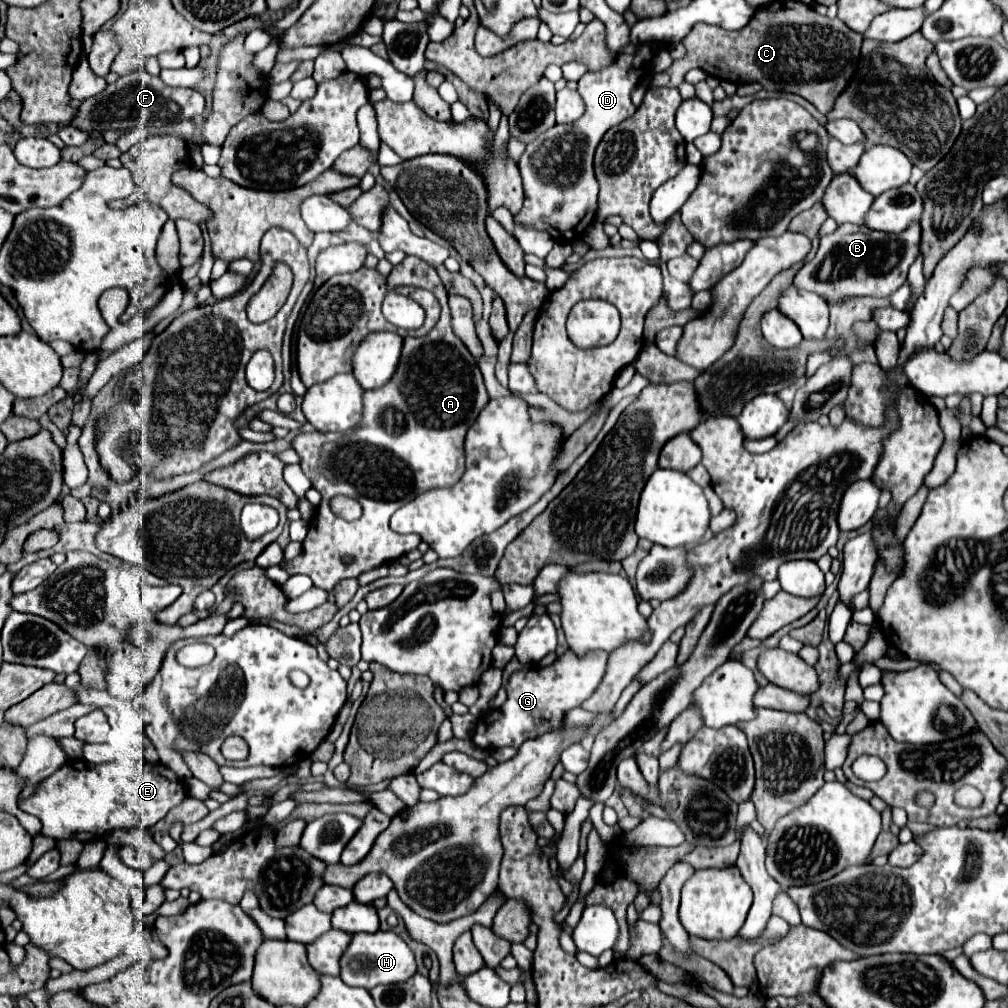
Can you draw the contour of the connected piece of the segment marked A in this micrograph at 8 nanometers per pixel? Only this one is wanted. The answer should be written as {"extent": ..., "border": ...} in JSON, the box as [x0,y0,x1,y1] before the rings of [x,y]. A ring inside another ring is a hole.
{"extent":[283,256,489,592],"border":[[[407,256],[401,264],[397,264],[391,274],[387,276],[387,282],[391,288],[395,286],[415,286],[425,288],[433,292],[441,304],[441,318],[435,324],[435,328],[423,336],[423,338],[405,338],[401,364],[391,378],[391,382],[377,390],[367,390],[363,394],[363,420],[361,426],[355,432],[347,432],[341,436],[333,434],[299,434],[293,442],[293,448],[301,456],[301,468],[313,482],[313,488],[321,492],[323,500],[319,508],[315,510],[315,516],[311,520],[307,538],[303,540],[303,552],[293,562],[283,562],[285,570],[289,574],[307,574],[315,586],[331,592],[331,588],[337,584],[337,580],[343,578],[355,578],[361,572],[367,572],[375,566],[381,566],[385,560],[395,560],[409,550],[415,550],[421,538],[417,534],[397,534],[389,528],[389,518],[393,512],[401,506],[405,506],[409,500],[419,496],[421,492],[427,492],[429,488],[449,488],[461,480],[465,474],[465,434],[471,428],[473,420],[477,420],[479,412],[489,402],[489,394],[483,384],[481,370],[477,368],[477,360],[467,352],[465,344],[455,336],[451,328],[451,312],[447,304],[447,290],[437,276],[437,272],[425,264],[417,256]],[[333,496],[349,496],[355,498],[363,506],[363,516],[355,522],[341,520],[331,512],[331,498]],[[351,556],[351,562],[347,564],[343,558]]]}

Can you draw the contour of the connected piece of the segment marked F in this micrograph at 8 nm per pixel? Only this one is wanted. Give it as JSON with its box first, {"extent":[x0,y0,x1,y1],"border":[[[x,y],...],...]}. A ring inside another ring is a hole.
{"extent":[73,70,205,134],"border":[[[135,70],[127,76],[121,76],[117,82],[109,84],[105,92],[97,94],[95,98],[83,100],[77,118],[73,120],[75,126],[93,134],[105,130],[123,130],[141,122],[145,126],[165,126],[171,120],[185,120],[201,116],[205,110],[205,98],[191,88],[171,88],[161,82],[161,78],[149,76],[147,70]]]}

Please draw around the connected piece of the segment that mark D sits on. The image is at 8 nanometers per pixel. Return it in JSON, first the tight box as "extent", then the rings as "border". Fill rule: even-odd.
{"extent":[515,42,665,242],"border":[[[643,42],[635,54],[617,54],[613,64],[609,64],[609,68],[583,74],[583,78],[579,80],[579,88],[577,90],[583,96],[585,114],[577,122],[573,122],[573,124],[557,124],[557,126],[549,128],[545,134],[541,134],[537,140],[533,140],[527,146],[525,154],[519,160],[519,170],[521,170],[523,188],[525,188],[525,206],[515,216],[517,222],[531,224],[537,230],[545,230],[559,242],[567,242],[567,240],[579,238],[587,230],[587,226],[595,218],[597,192],[599,192],[599,186],[597,186],[597,180],[595,180],[595,174],[593,174],[593,154],[595,154],[595,148],[597,148],[599,140],[603,138],[603,134],[611,126],[617,126],[627,116],[635,114],[637,108],[631,102],[631,92],[641,82],[641,76],[645,74],[645,64],[643,64],[645,62],[645,50],[649,52],[649,64],[651,64],[651,58],[659,50],[663,50],[663,46],[665,46],[663,42]],[[555,180],[573,180],[573,182],[569,186],[563,186],[563,184],[559,184]]]}

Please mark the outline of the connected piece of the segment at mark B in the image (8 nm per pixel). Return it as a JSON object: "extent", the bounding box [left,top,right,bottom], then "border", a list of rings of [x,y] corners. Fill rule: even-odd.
{"extent":[793,224,921,304],"border":[[[841,224],[833,234],[821,236],[815,258],[805,262],[805,266],[797,272],[793,286],[797,290],[817,292],[829,304],[841,304],[849,298],[859,298],[859,296],[873,296],[873,298],[889,296],[907,280],[907,270],[919,252],[919,236],[921,236],[919,224],[911,224],[901,234],[885,234],[865,226]],[[827,258],[829,258],[829,272],[821,276],[821,268]]]}

